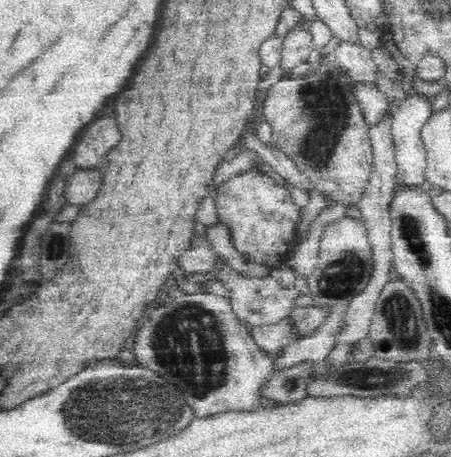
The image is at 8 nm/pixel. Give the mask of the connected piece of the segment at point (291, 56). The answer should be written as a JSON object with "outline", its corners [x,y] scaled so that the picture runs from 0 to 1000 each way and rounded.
{"outline":[[[654,59],[634,81],[625,105],[619,142],[627,158],[627,171],[639,171],[639,153],[676,136],[694,105],[694,81],[687,63],[676,59]]]}

